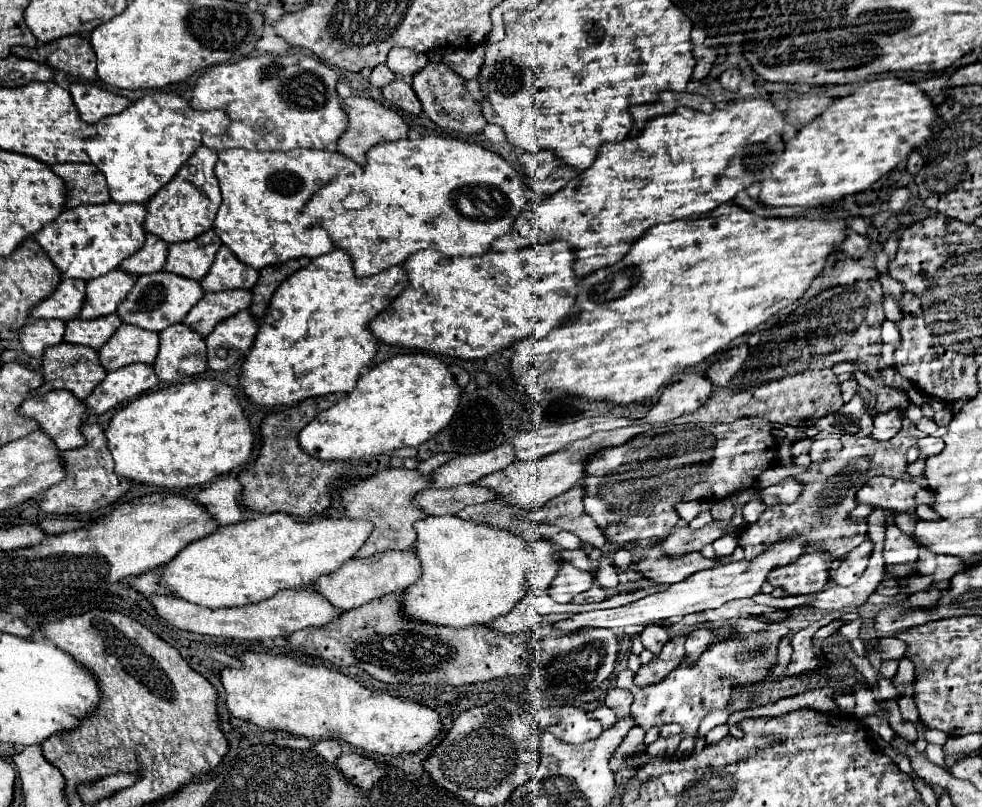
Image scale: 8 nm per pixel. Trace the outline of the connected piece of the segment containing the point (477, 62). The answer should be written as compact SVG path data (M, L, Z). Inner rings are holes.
M475 45L473 49L449 49L443 55L443 61L463 79L475 79L479 75L479 67L483 65L485 45Z

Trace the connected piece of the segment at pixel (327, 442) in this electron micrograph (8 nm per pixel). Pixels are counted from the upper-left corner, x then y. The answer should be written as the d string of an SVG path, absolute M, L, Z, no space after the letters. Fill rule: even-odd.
M401 353L371 367L365 375L361 375L357 387L345 399L341 399L331 409L319 413L299 433L299 443L311 457L319 457L323 461L363 459L399 447L419 447L421 443L429 441L433 435L437 435L437 431L445 429L451 423L459 407L459 395L461 387L457 385L455 375L439 357L429 353Z

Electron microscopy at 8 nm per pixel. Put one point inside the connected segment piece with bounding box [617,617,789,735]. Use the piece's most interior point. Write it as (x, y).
(692, 689)

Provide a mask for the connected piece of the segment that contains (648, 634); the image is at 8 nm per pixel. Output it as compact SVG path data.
M651 623L641 631L639 637L641 637L641 643L645 645L645 649L649 649L653 655L659 655L663 645L669 641L669 627Z

